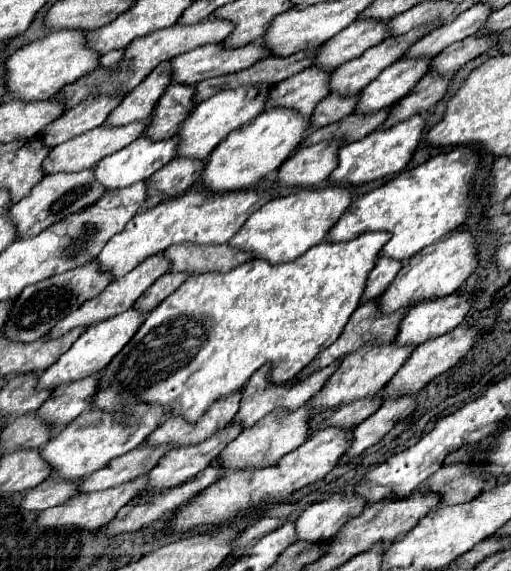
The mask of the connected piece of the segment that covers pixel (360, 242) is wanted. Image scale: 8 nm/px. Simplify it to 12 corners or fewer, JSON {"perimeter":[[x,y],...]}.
{"perimeter":[[388,232],[190,276],[94,404],[196,422],[338,340]]}

